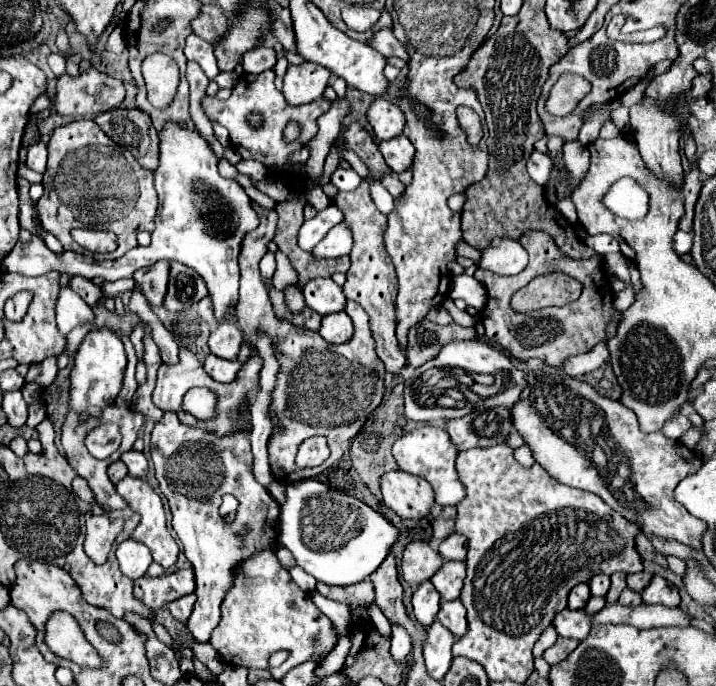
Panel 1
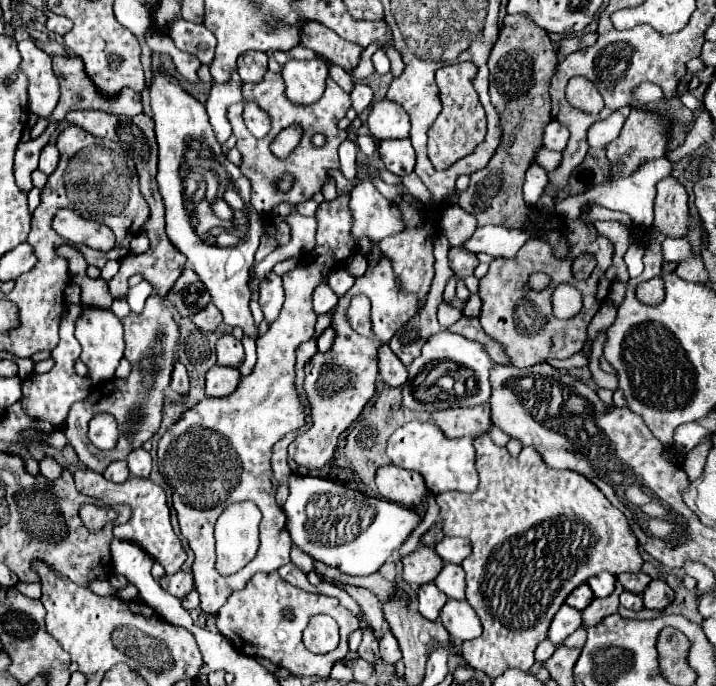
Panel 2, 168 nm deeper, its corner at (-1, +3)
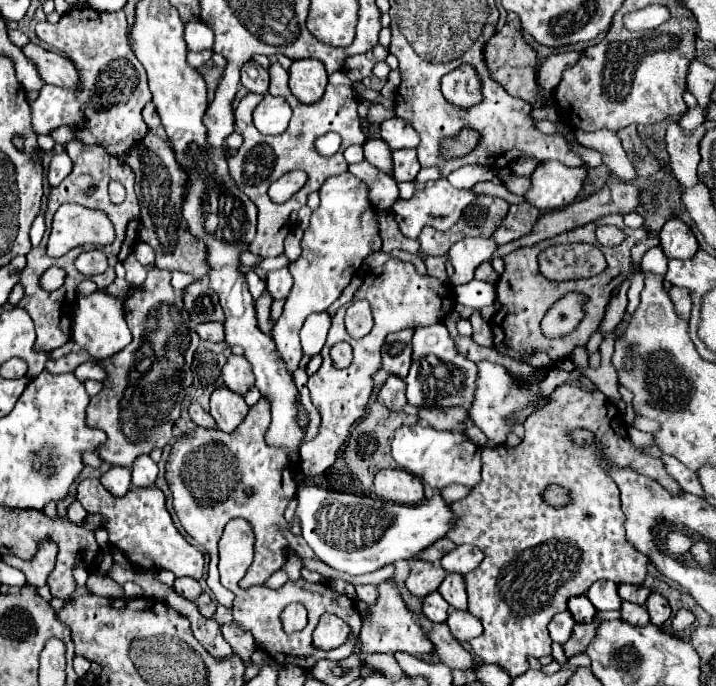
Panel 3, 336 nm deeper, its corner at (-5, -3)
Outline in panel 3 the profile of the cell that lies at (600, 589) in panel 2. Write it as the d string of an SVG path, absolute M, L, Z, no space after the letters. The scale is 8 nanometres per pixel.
M596 581L588 589L588 599L598 611L610 611L610 609L620 609L622 599L618 595L618 585L612 581Z

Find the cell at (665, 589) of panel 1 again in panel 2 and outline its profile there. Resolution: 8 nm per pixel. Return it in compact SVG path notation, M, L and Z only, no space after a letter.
M660 579L652 581L646 591L644 591L644 607L646 609L656 609L656 611L664 611L672 601L674 601L674 591Z

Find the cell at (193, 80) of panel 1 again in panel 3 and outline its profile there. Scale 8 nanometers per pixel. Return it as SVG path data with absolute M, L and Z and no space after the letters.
M202 51L202 53L188 53L186 59L188 59L188 65L194 67L194 69L200 69L208 59L212 57L212 51Z

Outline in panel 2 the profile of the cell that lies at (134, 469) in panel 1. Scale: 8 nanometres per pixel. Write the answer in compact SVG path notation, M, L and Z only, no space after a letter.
M134 449L128 457L126 457L128 469L132 473L132 477L148 477L150 469L152 469L152 457L148 451L144 449Z

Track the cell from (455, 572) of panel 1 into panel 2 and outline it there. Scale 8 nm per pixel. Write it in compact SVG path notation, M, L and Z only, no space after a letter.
M446 563L440 571L440 575L434 579L434 585L444 591L450 599L464 599L464 569L454 563Z

